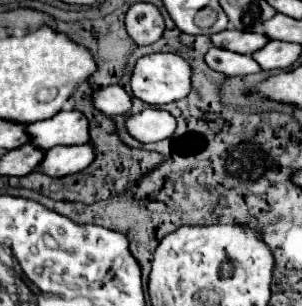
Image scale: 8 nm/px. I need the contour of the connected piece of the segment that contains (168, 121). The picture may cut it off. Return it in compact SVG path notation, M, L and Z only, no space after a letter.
M145 109L143 113L131 115L127 119L127 129L141 143L151 143L151 141L163 141L173 137L177 129L177 121L169 111Z

